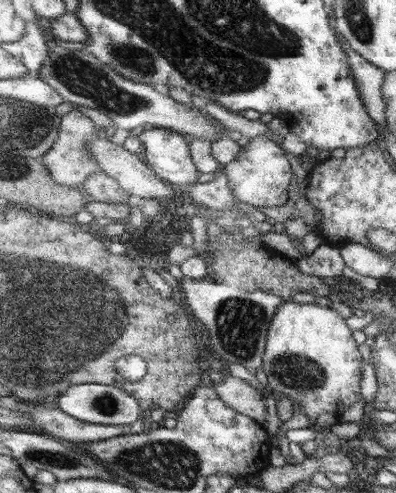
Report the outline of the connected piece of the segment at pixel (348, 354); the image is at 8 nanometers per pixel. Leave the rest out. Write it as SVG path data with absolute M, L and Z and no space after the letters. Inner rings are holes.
M291 300L282 304L270 324L264 355L263 368L273 394L295 400L312 423L321 413L333 413L339 419L347 406L363 401L361 380L365 364L353 332L337 310Z

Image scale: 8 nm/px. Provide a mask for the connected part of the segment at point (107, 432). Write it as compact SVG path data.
M40 406L36 412L27 412L25 414L43 428L47 434L71 441L73 444L109 440L121 436L125 430L131 428L130 425L115 426L88 423L63 412L59 408L55 410L43 408L41 410Z

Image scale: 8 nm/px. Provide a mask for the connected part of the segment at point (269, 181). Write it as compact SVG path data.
M267 136L251 139L243 146L239 156L222 166L222 169L229 175L230 187L236 200L243 204L260 209L264 206L283 206L289 200L293 168L287 160L287 151Z

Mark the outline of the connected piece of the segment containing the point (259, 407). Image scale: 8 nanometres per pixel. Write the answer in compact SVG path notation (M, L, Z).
M226 374L222 382L213 383L212 387L218 389L219 397L223 398L223 401L237 413L245 413L254 421L265 423L267 415L265 400L253 385L249 385L241 378Z

